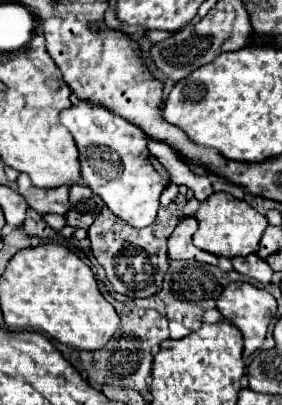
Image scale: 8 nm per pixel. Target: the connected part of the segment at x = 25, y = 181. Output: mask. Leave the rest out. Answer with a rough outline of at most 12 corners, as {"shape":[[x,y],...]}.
{"shape":[[20,173],[18,193],[38,215],[64,215],[68,189],[40,189]]}

